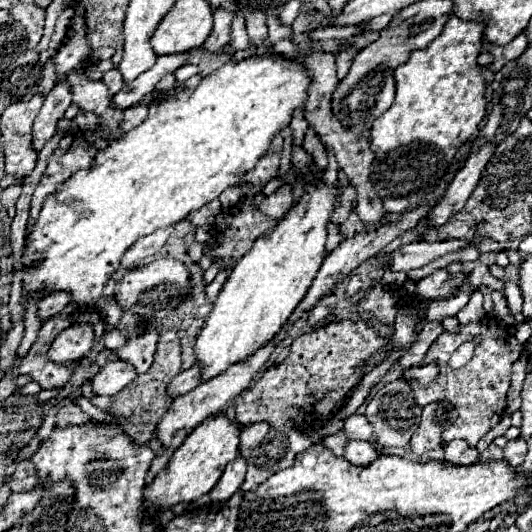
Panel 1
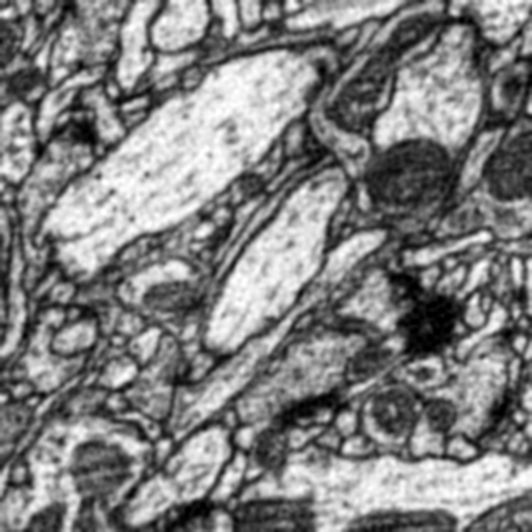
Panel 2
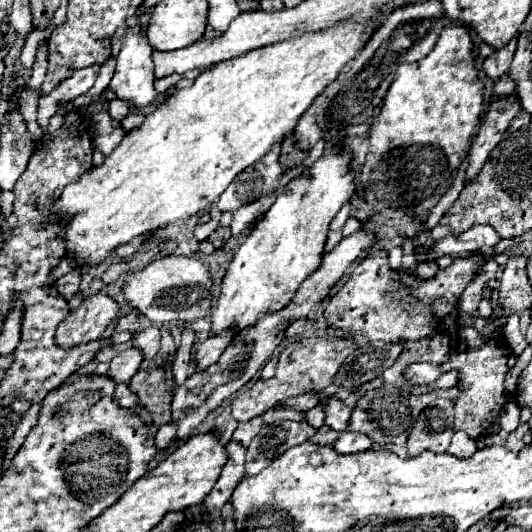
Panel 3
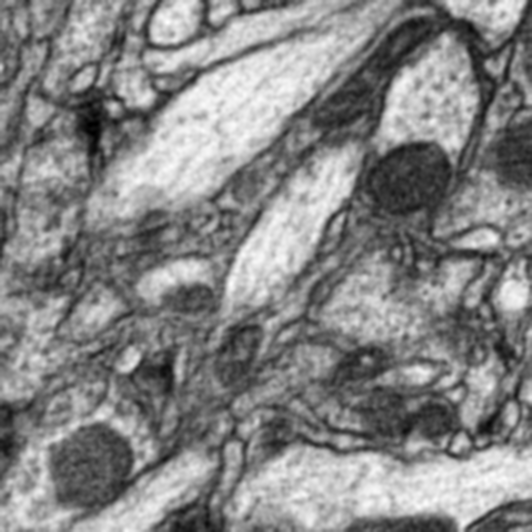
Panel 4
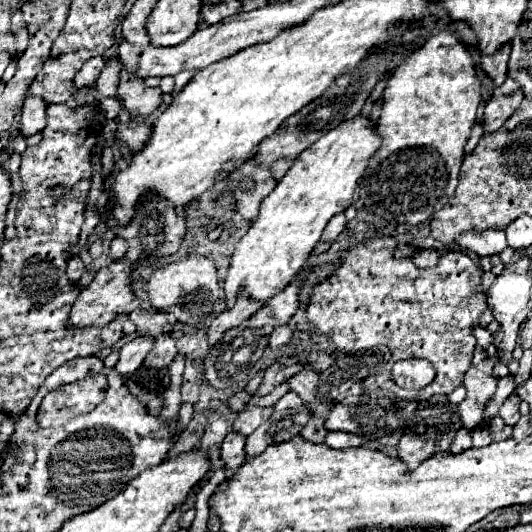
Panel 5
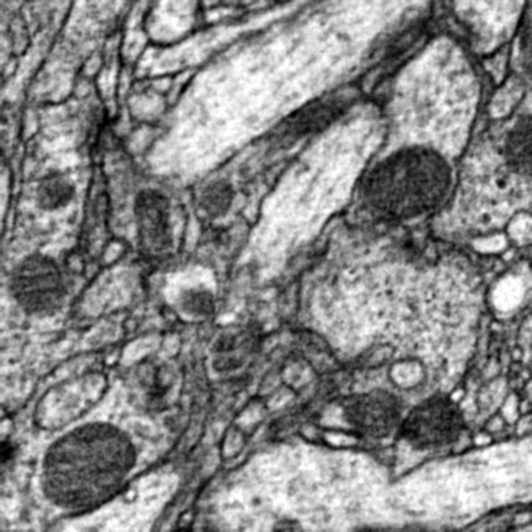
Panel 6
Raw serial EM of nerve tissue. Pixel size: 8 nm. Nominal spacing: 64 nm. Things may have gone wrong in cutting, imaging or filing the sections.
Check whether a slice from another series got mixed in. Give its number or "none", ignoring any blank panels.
none

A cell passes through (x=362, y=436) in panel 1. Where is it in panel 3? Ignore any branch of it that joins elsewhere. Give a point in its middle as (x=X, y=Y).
(x=336, y=414)

